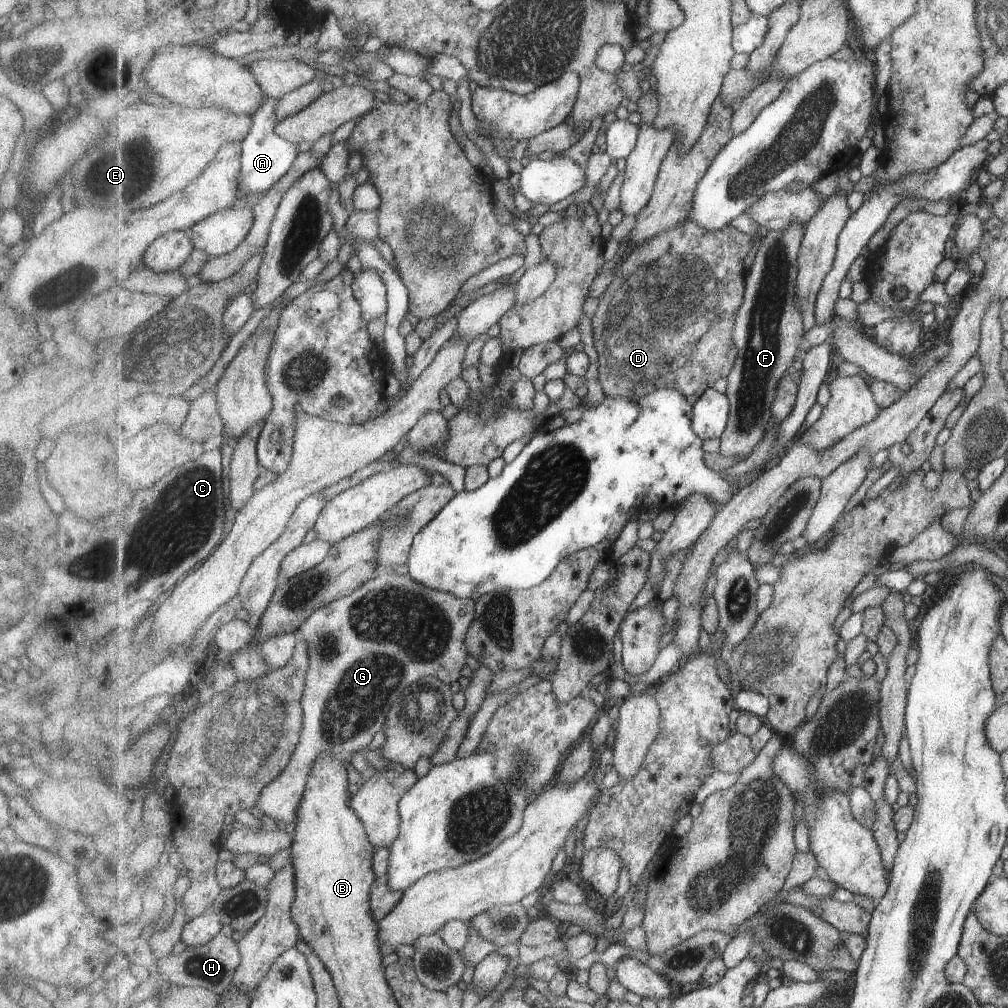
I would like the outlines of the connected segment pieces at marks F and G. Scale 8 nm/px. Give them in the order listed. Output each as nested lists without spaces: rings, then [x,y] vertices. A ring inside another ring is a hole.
[[[795,222],[787,230],[771,230],[761,240],[759,252],[746,277],[745,302],[737,314],[734,341],[738,346],[739,358],[727,378],[726,395],[730,400],[730,419],[725,432],[720,436],[720,456],[738,456],[746,461],[750,454],[766,437],[765,426],[771,420],[772,406],[778,397],[779,382],[793,372],[793,362],[801,358],[806,347],[803,312],[797,300],[798,258],[806,233],[806,224]]]
[[[391,571],[365,582],[353,594],[333,601],[311,614],[299,628],[311,656],[302,699],[302,737],[290,765],[259,796],[255,804],[257,809],[276,821],[280,827],[289,823],[296,824],[309,774],[321,754],[331,752],[333,756],[338,756],[340,752],[351,752],[354,755],[366,749],[373,742],[375,734],[384,730],[391,707],[401,698],[403,691],[411,688],[418,680],[433,677],[447,684],[457,682],[461,678],[461,670],[467,664],[465,660],[469,650],[466,636],[475,620],[475,611],[476,601],[473,599],[457,598],[454,594],[431,590],[415,582],[408,572],[397,574]],[[385,656],[395,662],[385,662]]]

